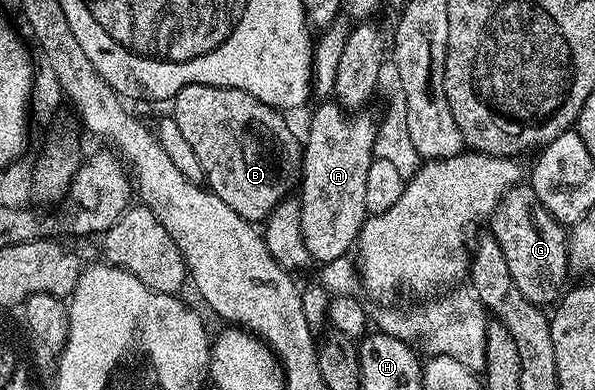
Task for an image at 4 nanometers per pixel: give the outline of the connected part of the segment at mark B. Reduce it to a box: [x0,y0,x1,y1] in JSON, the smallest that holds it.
[173,83,301,225]

